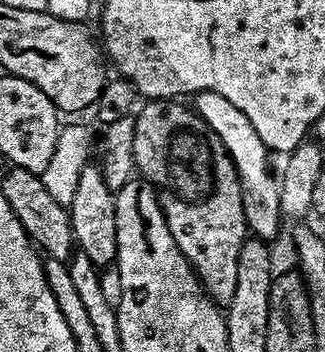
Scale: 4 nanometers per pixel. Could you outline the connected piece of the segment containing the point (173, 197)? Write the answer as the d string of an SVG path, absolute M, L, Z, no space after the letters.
M152 99L143 102L142 108L137 108L135 119L135 136L132 144L132 157L134 158L134 165L137 174L143 180L149 181L156 188L160 202L162 204L162 212L166 218L168 229L172 233L172 237L176 241L176 245L180 249L180 253L184 253L184 257L190 262L191 267L194 268L194 274L198 276L198 282L202 284L203 291L218 304L219 308L229 308L233 295L236 293L236 261L240 255L242 243L248 238L248 228L246 225L246 218L244 217L244 205L242 204L242 194L240 193L240 181L236 173L236 165L232 161L232 157L228 153L228 149L220 141L220 137L216 137L216 133L212 133L212 129L206 122L204 122L197 111L186 107L182 101L175 101L173 99Z

